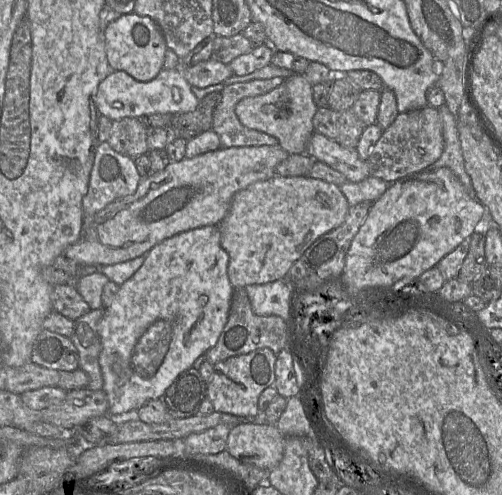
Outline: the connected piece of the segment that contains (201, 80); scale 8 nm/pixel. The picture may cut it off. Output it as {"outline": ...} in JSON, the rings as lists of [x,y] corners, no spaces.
{"outline":[[[213,59],[193,66],[186,66],[180,61],[175,69],[181,73],[192,87],[197,88],[219,84],[234,75],[228,64],[223,64]]]}

